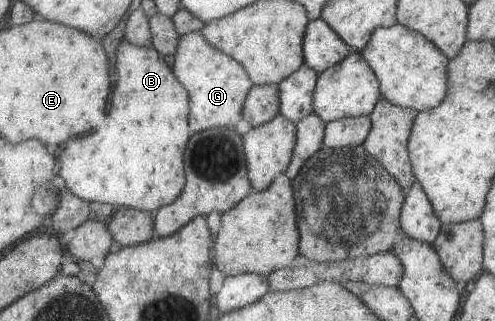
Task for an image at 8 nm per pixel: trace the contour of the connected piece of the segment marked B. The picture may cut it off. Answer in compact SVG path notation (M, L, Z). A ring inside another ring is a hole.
M123 40L119 49L117 50L117 70L118 70L118 82L116 82L116 88L114 88L114 96L112 96L112 106L110 106L110 114L108 114L108 126L100 126L100 130L88 134L88 136L82 136L82 138L72 138L64 144L64 148L59 153L61 169L60 174L67 182L67 188L76 194L79 198L86 200L87 202L97 202L109 204L114 209L120 207L128 207L139 209L142 211L148 211L155 214L164 206L173 204L180 198L180 194L184 193L188 184L187 180L187 167L185 166L184 154L187 154L186 148L191 142L191 96L183 83L176 77L173 68L170 68L166 64L163 55L154 47L142 47L136 46L136 44L129 43L127 40Z

